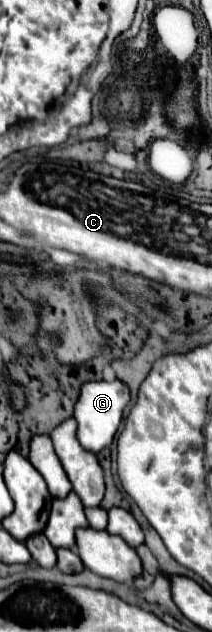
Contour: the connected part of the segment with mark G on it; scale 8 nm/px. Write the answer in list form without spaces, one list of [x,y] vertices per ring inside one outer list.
[[[119,378],[111,382],[87,382],[81,390],[79,402],[75,406],[75,420],[79,422],[77,438],[85,450],[101,452],[105,446],[113,442],[115,432],[123,420],[123,408],[129,402],[129,386]]]

